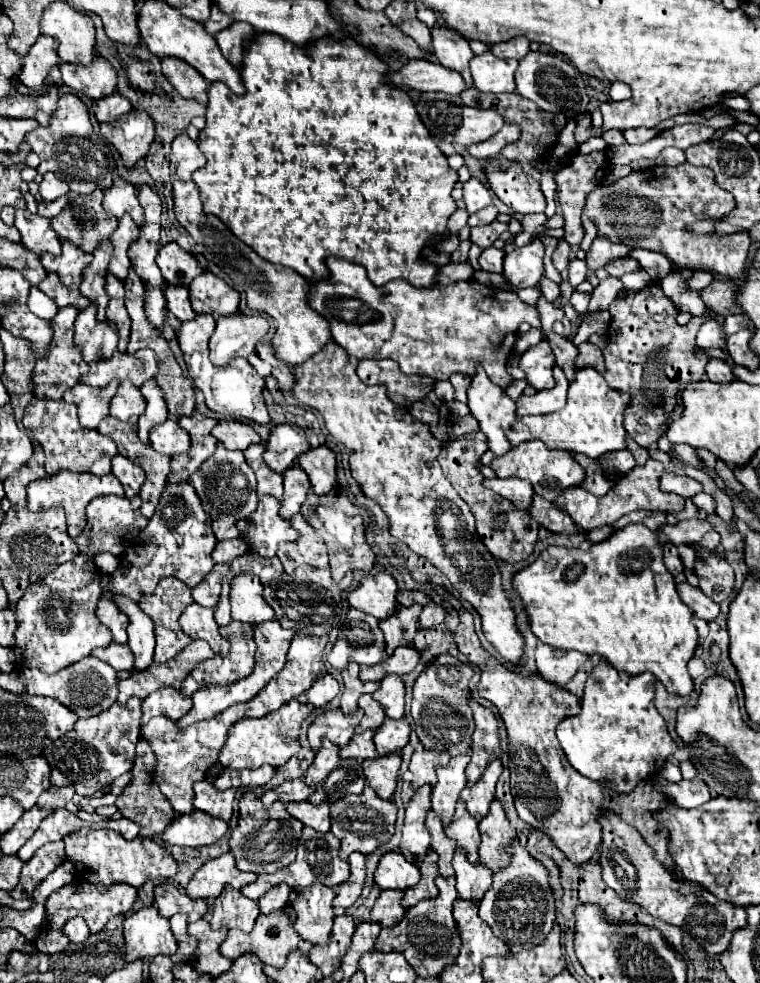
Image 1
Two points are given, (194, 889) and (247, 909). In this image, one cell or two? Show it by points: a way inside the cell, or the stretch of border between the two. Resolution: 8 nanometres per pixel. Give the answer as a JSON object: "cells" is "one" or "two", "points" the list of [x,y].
{"cells":"two","points":[[214,900],[217,896],[221,895],[226,885],[240,889]]}

